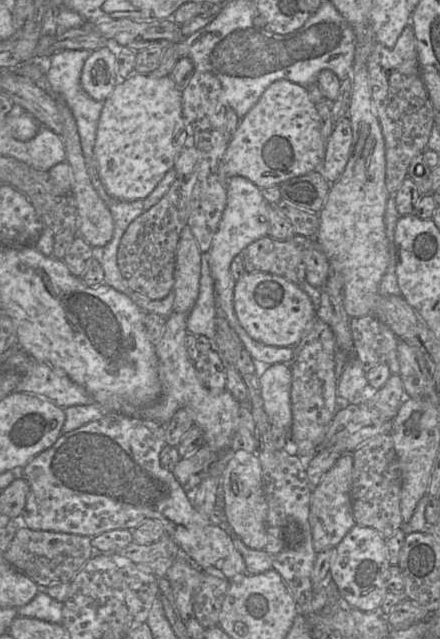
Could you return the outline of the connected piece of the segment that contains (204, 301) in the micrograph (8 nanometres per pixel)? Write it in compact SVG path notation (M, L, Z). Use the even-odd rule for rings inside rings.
M202 253L199 295L187 318L187 332L195 336L204 335L209 340L214 340L216 336L216 314L214 281L209 270L207 254Z

